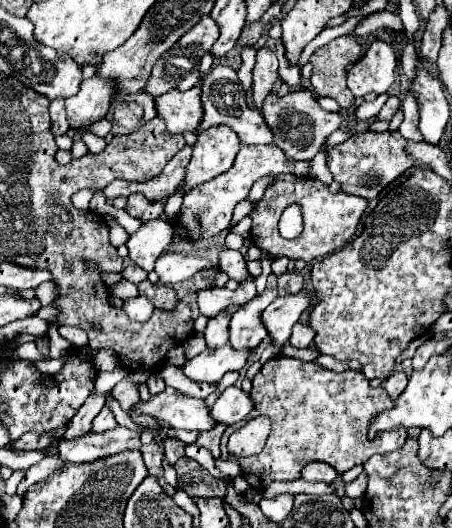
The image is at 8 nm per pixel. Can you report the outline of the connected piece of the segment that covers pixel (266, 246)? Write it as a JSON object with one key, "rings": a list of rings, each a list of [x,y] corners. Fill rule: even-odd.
{"rings":[[[294,174],[276,176],[276,180],[272,184],[268,184],[268,188],[264,190],[262,200],[258,200],[252,208],[252,212],[248,214],[252,220],[250,238],[262,252],[268,252],[272,258],[286,256],[290,260],[314,262],[314,260],[324,258],[326,254],[332,254],[334,250],[342,248],[354,236],[360,216],[366,210],[366,204],[368,202],[360,196],[350,196],[344,192],[330,194],[328,186],[312,176],[306,176],[306,178],[298,178]],[[292,202],[298,202],[302,206],[304,230],[298,238],[286,240],[278,232],[278,220],[280,220],[282,210]]]}

